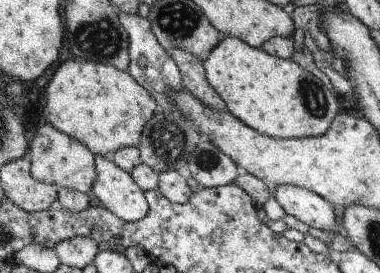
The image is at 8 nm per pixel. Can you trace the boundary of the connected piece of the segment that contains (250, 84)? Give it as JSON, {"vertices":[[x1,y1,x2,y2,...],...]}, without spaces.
{"vertices":[[235,36,221,37,218,45,203,58,203,67,210,87,224,101,227,111,262,135,281,139,324,135,330,129,336,115,343,109,343,98,332,89,326,79,318,79,291,59,269,55,261,48,254,49]]}

